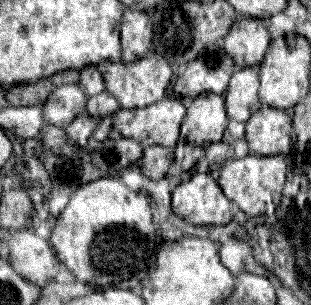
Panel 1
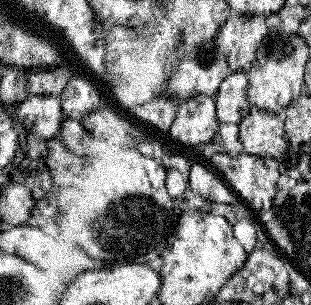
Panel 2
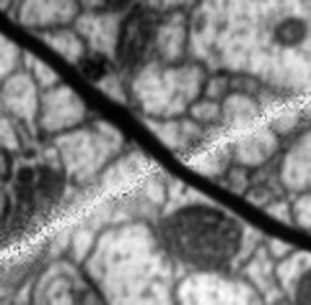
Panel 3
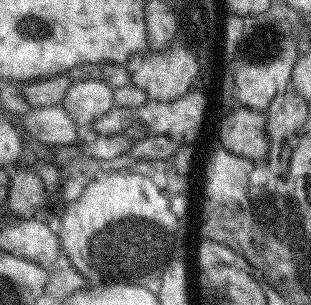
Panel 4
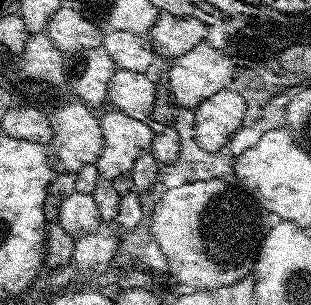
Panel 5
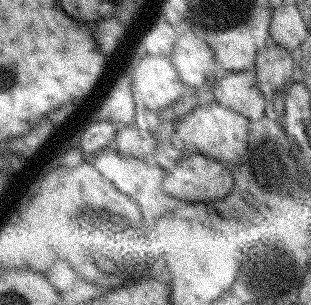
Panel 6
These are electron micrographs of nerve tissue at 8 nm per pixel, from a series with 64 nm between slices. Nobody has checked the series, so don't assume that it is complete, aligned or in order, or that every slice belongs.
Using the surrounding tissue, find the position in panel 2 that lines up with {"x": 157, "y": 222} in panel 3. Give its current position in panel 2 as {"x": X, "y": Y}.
{"x": 174, "y": 210}

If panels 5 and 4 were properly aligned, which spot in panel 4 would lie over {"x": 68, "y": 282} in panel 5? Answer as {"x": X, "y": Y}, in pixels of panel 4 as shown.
{"x": 17, "y": 112}

